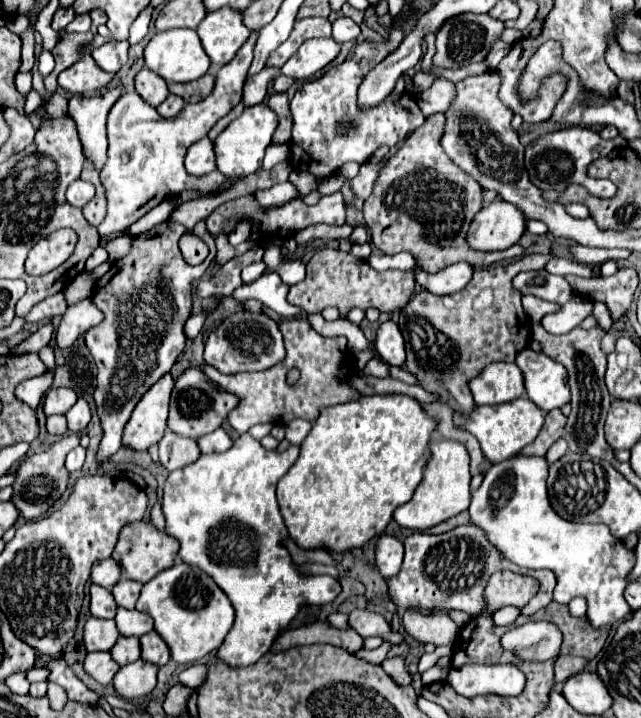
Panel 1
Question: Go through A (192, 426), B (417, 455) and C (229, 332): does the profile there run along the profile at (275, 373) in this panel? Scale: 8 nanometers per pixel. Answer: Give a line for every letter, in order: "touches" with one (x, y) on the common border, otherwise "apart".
A: touches (220, 389)
B: touches (334, 404)
C: touches (254, 370)

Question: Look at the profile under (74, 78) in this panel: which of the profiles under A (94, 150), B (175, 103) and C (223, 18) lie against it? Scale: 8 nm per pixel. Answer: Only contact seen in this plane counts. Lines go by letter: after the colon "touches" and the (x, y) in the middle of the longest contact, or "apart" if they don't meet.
A: touches (89, 94)
B: apart
C: apart

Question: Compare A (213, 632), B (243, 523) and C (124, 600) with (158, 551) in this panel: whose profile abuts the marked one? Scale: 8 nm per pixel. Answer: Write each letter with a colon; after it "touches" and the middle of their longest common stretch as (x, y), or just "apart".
A: touches (160, 571)
B: touches (177, 542)
C: touches (132, 579)

